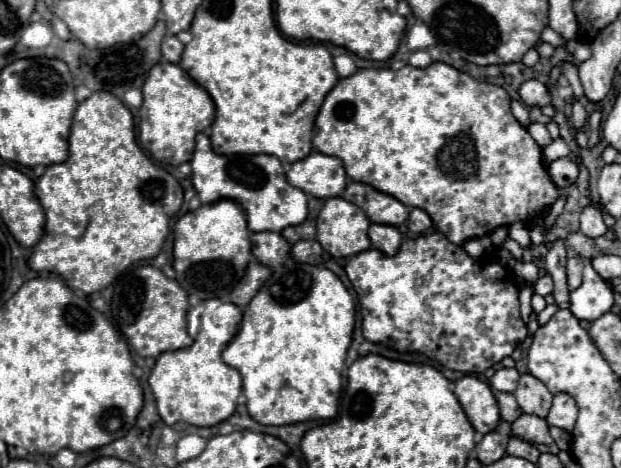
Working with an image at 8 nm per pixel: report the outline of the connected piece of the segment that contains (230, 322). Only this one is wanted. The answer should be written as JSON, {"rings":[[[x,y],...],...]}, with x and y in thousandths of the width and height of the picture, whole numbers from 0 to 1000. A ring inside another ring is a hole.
{"rings":[[[332,639],[322,643],[319,656],[303,662],[301,703],[312,733],[303,746],[261,754],[238,810],[251,848],[254,882],[267,908],[296,900],[312,912],[341,912],[377,882],[383,865],[380,853],[390,835],[390,806],[354,767],[354,754],[383,712],[386,686],[390,660],[357,639]]]}

